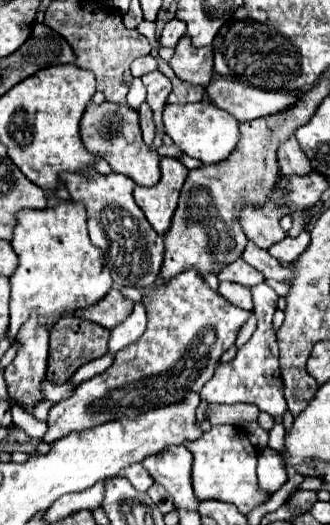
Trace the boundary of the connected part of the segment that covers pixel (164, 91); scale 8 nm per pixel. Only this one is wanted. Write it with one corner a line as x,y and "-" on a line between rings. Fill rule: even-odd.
152,71
152,73
146,73
142,75
142,83
148,91
148,105
152,107
154,111
154,123
156,127
156,134
151,149
156,151
161,145
163,145
164,139
164,123
162,123
162,109
164,109
164,103
170,95
170,89
172,89
172,83
170,79
160,73
160,71

